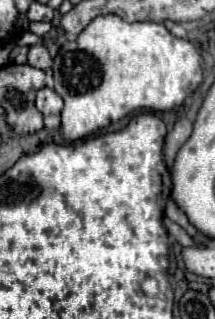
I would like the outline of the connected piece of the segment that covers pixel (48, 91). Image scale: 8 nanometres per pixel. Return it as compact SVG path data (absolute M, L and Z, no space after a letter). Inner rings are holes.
M42 88L36 96L36 106L44 116L60 114L62 110L62 98L52 88Z

